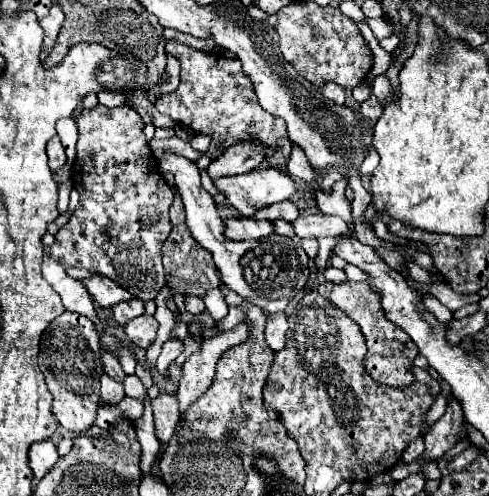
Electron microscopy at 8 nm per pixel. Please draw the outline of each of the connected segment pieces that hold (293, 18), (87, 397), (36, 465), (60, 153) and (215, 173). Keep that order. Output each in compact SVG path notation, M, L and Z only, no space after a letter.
M295 1L269 17L279 35L279 49L301 77L311 83L335 81L345 89L353 89L373 67L371 49L355 21L339 11L339 7L319 7L311 1Z
M63 311L57 319L53 319L43 331L39 369L49 393L53 395L53 415L57 421L73 433L87 431L101 405L99 379L103 375L103 365L99 361L99 337L91 319L71 311Z
M41 441L41 443L33 443L31 451L29 451L29 465L35 473L35 479L43 479L49 469L53 467L53 463L57 463L59 453L57 447L51 441Z
M53 137L53 139L49 141L47 155L49 155L49 167L51 167L51 171L57 171L59 167L63 167L63 165L65 165L67 157L65 157L65 149L63 149L63 145L61 145L59 137Z
M237 143L237 147L229 147L229 151L211 161L211 165L207 167L207 175L217 181L221 177L249 173L259 165L261 155L257 155L257 151L249 147L249 143Z

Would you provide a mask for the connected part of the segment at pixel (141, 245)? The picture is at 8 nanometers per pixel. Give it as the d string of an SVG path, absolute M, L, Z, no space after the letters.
M97 105L93 111L83 109L77 117L79 141L77 141L77 161L71 169L73 187L79 191L79 207L71 213L69 223L63 225L55 243L51 245L51 257L61 265L85 267L95 275L105 275L131 291L133 297L141 301L155 299L165 281L165 271L161 265L161 247L171 233L169 207L173 203L173 191L163 179L163 173L157 171L151 163L151 149L143 137L143 119L131 107L107 109Z

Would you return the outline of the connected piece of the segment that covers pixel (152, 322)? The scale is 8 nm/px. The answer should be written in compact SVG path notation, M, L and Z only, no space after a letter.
M139 315L125 325L125 333L137 347L147 351L157 337L157 327L159 327L159 323L157 323L155 317Z

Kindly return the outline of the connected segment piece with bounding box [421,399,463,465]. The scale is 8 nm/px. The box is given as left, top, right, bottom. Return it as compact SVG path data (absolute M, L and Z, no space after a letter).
M457 399L449 403L445 415L431 427L429 435L425 435L425 451L421 455L423 463L439 461L457 441L459 433L463 431L463 417L461 417L461 405L457 405Z

